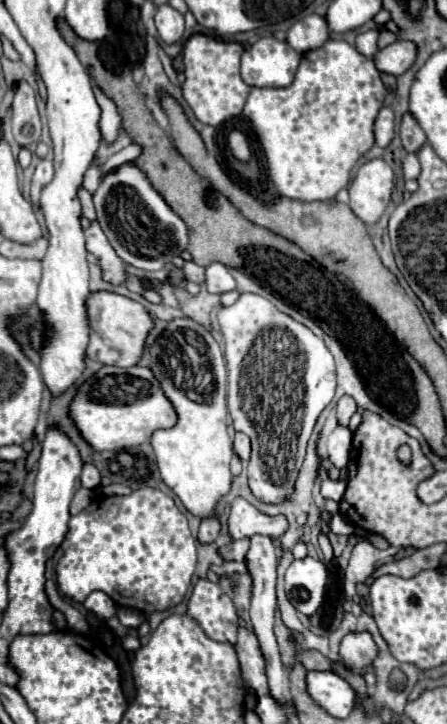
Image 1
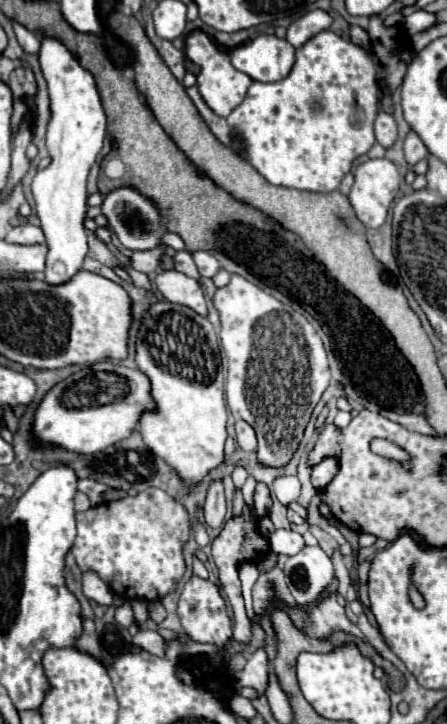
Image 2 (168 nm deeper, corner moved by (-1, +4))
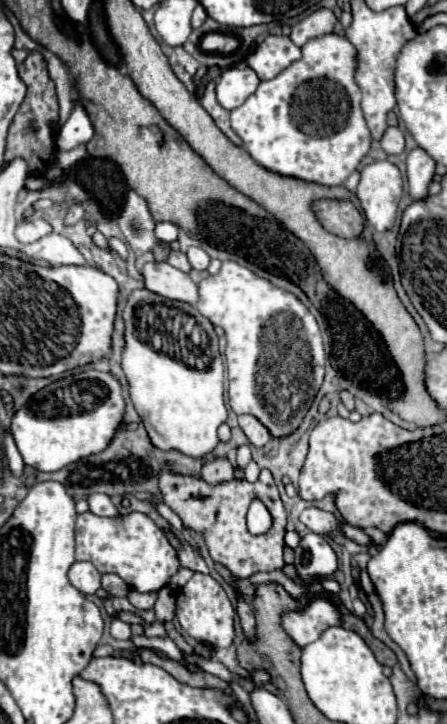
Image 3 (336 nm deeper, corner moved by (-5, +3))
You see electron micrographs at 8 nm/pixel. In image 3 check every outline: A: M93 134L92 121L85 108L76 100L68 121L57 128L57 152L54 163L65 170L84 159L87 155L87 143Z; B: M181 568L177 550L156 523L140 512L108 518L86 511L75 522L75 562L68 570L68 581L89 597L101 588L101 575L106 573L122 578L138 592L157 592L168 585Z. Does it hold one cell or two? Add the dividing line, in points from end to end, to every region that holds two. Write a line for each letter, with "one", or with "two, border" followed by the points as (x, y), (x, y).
A: two, border (86, 145), (79, 144), (67, 150), (57, 149)
B: two, border (75, 561), (87, 560), (100, 575)

